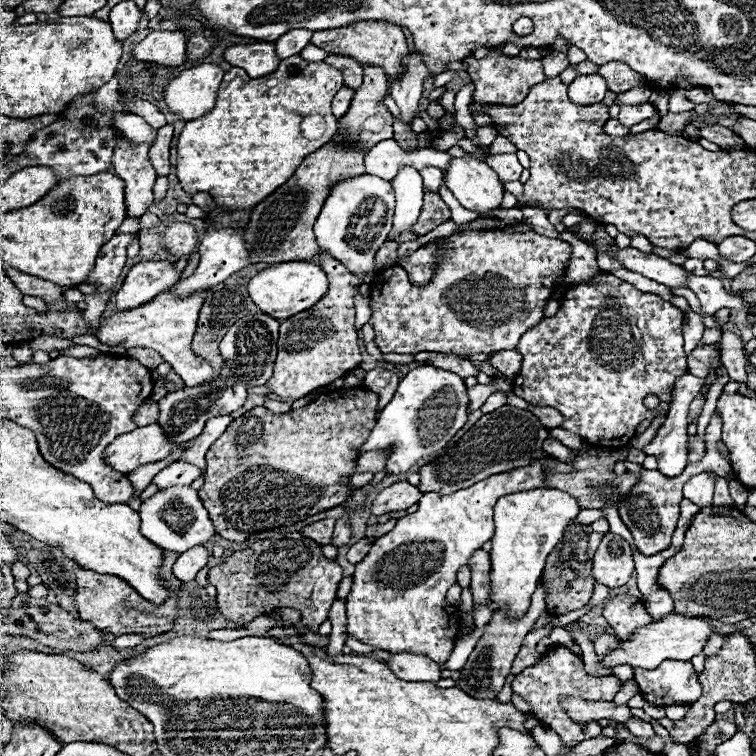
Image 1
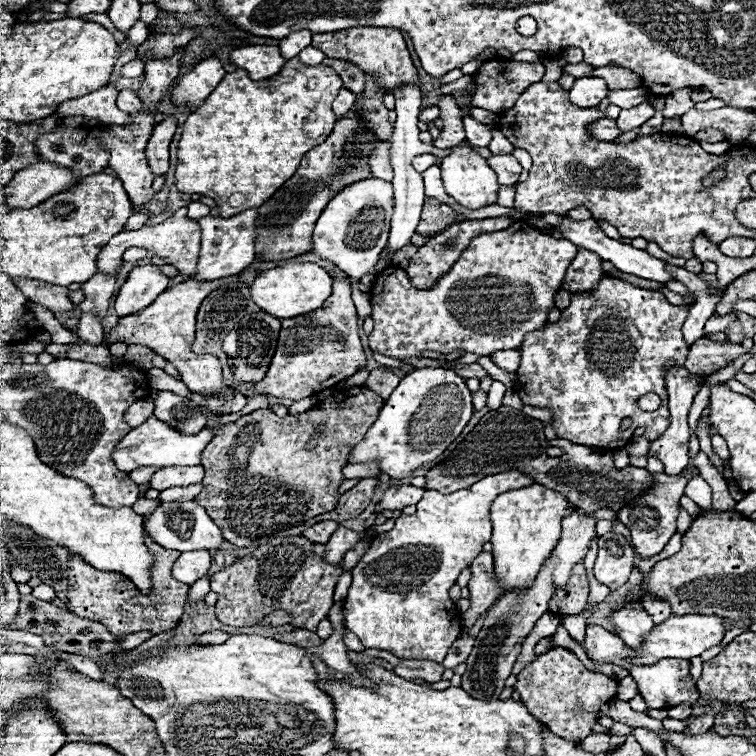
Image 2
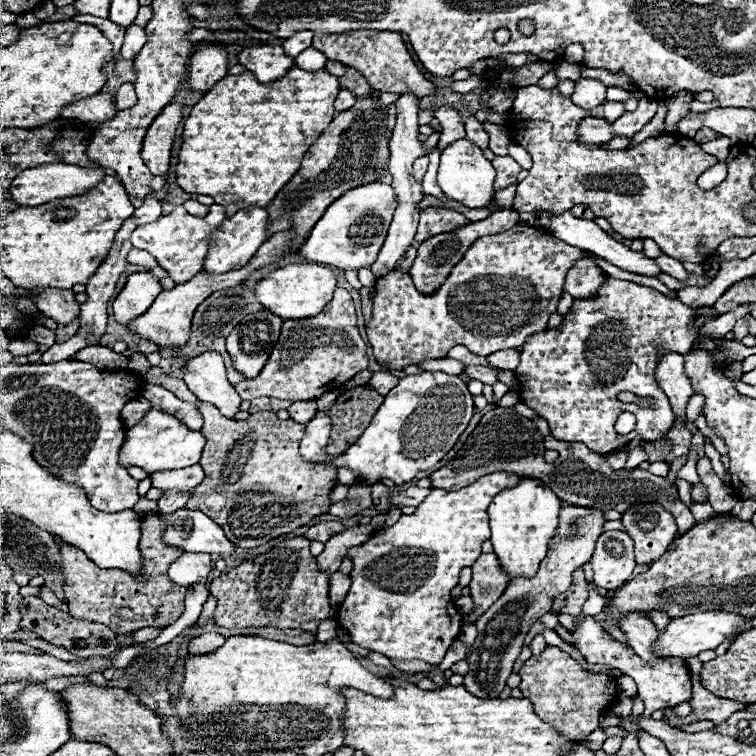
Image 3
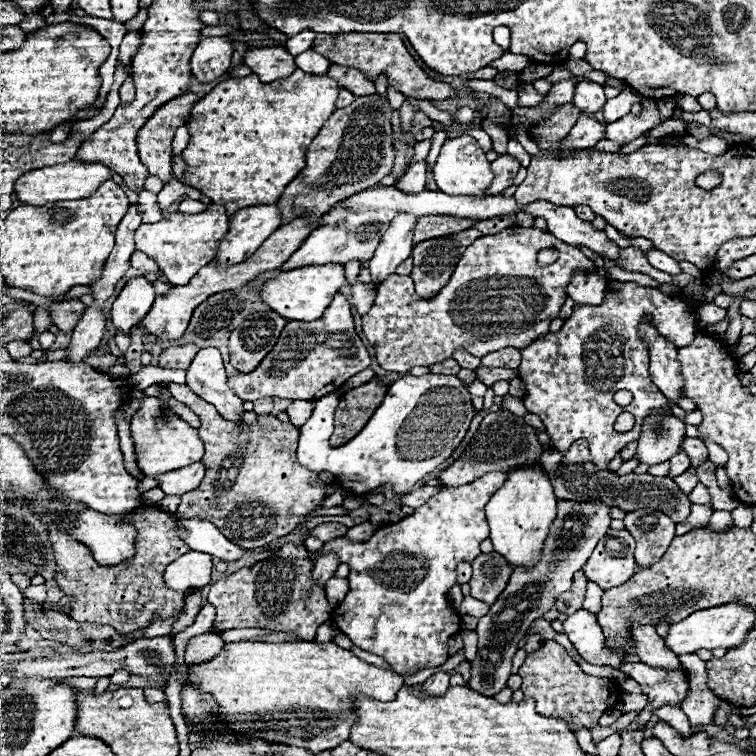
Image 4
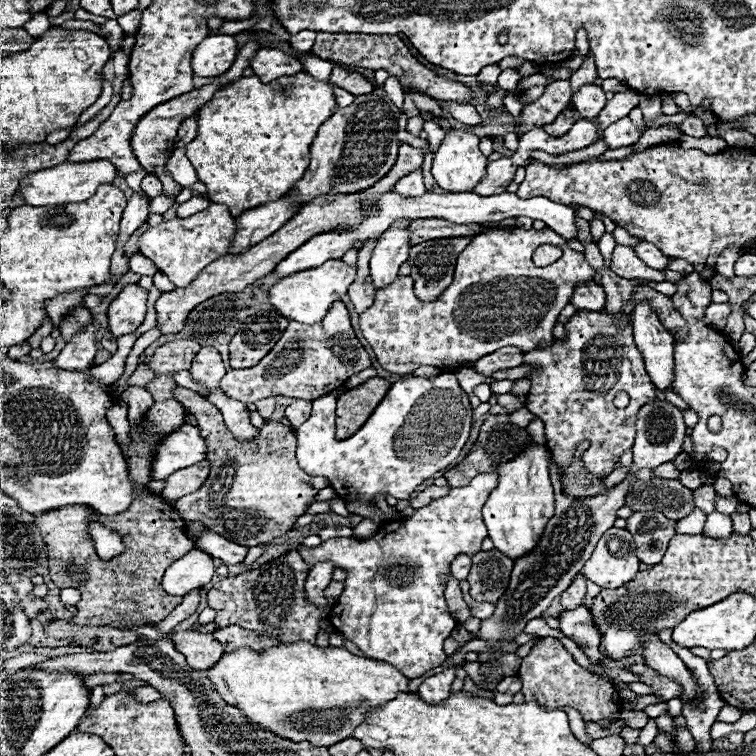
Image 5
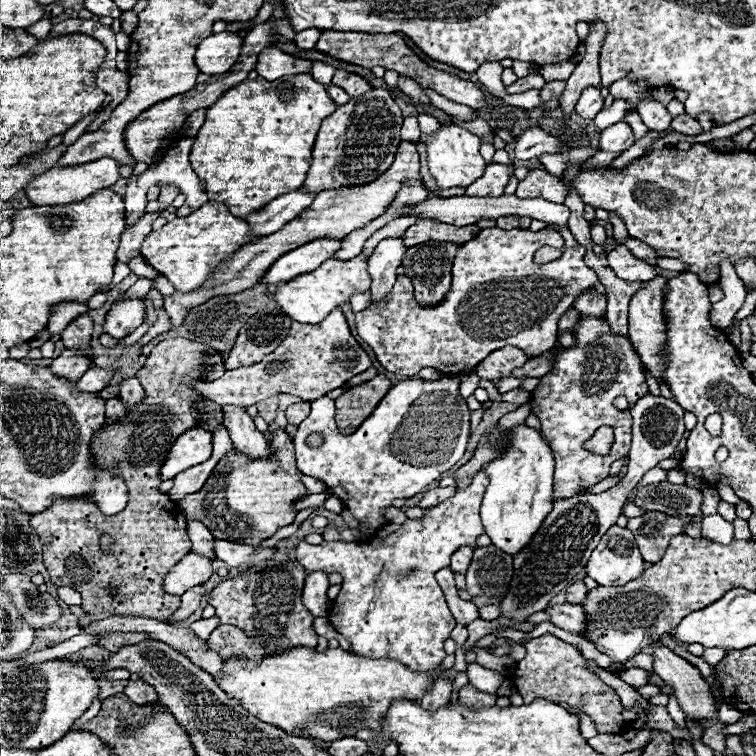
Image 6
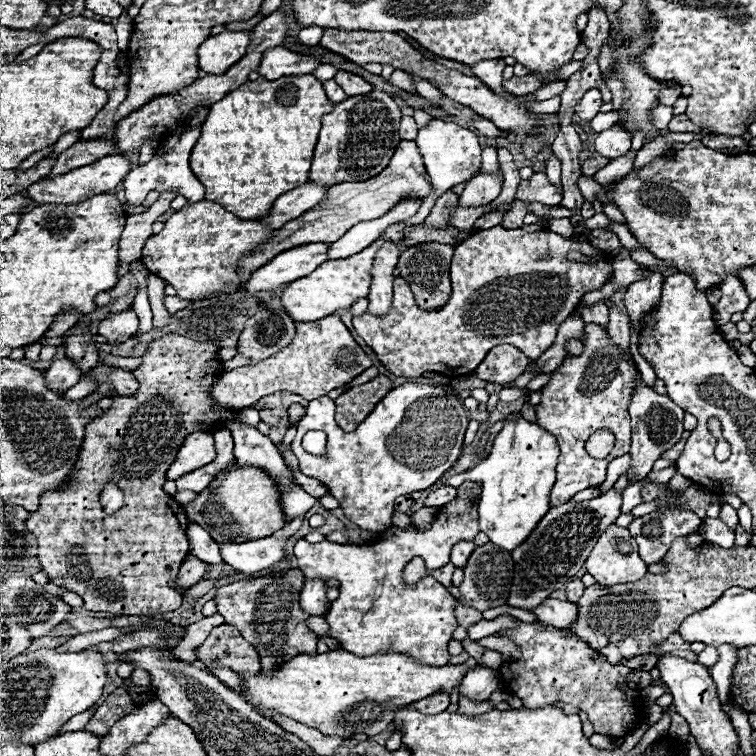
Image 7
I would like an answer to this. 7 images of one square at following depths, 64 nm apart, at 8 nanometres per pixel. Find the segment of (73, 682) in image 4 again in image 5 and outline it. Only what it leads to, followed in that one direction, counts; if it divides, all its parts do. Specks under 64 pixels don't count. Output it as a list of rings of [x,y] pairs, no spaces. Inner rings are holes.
[[[98,673],[85,676],[84,683],[88,687],[94,688],[99,685],[114,683],[118,678],[120,678],[120,676],[122,676],[122,674],[120,673],[115,673],[115,674]]]

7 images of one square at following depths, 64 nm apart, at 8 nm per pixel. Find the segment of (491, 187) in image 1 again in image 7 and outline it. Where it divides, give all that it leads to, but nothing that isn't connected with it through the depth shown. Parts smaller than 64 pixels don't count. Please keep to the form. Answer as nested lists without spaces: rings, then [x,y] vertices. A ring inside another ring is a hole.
[[[432,118],[424,128],[418,130],[418,136],[416,136],[416,146],[424,158],[424,164],[426,164],[426,170],[428,170],[428,176],[434,184],[434,194],[430,198],[422,201],[421,207],[418,212],[407,220],[406,222],[400,222],[389,226],[384,233],[382,238],[387,238],[394,242],[402,239],[403,229],[410,225],[417,225],[423,223],[425,218],[429,215],[431,209],[436,202],[436,198],[450,190],[452,186],[460,184],[460,182],[468,182],[474,174],[480,172],[480,144],[478,144],[478,136],[454,122],[442,122],[440,118]]]

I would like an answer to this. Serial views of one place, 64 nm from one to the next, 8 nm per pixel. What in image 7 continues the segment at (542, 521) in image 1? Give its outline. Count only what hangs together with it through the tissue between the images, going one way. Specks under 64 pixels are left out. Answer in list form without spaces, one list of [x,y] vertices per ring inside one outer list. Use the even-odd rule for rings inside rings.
[[[512,412],[506,416],[504,428],[496,434],[490,456],[472,470],[449,477],[445,484],[457,488],[466,480],[482,482],[482,494],[478,498],[480,530],[488,534],[490,542],[512,552],[550,510],[548,494],[556,482],[558,456],[560,448],[556,436],[542,426],[528,422],[522,414]]]

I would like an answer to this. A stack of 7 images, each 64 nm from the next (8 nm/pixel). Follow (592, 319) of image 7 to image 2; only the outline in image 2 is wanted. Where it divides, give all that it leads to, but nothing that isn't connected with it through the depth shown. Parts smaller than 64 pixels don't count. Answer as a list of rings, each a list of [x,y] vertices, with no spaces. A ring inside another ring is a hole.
[[[578,250],[578,258],[570,264],[566,272],[562,288],[572,294],[582,294],[584,290],[594,290],[594,286],[602,280],[602,260],[598,254],[590,254],[590,250]]]

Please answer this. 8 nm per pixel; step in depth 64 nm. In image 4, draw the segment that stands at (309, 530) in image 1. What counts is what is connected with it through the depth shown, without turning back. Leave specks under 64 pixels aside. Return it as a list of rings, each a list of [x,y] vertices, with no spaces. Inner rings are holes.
[[[320,524],[320,526],[316,526],[314,530],[312,530],[312,536],[316,536],[316,538],[320,538],[322,542],[328,542],[328,540],[332,540],[332,538],[341,537],[342,534],[346,534],[348,532],[348,528],[344,526],[344,524]]]

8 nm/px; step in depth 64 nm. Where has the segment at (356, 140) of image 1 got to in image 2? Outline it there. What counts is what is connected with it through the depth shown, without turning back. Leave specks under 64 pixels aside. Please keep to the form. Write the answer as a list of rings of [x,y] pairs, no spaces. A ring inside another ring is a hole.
[[[368,76],[366,90],[358,98],[354,110],[364,116],[366,126],[370,126],[370,130],[374,130],[380,140],[390,140],[392,124],[388,122],[388,108],[382,104],[382,96],[384,90]]]

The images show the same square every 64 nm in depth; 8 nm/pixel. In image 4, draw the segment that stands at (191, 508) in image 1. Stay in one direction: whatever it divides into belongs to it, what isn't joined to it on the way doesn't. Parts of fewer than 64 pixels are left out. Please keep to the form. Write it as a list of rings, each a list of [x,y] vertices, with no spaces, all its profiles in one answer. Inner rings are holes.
[[[180,514],[176,516],[178,516],[178,534],[182,534],[182,540],[192,550],[206,552],[222,562],[236,562],[242,558],[244,548],[232,544],[210,522],[200,520],[200,518],[180,518]]]

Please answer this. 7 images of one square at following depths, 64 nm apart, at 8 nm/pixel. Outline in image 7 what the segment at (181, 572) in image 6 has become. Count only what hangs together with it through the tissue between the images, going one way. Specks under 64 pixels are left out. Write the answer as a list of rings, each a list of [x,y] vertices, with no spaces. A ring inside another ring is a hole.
[[[188,556],[188,558],[184,560],[184,564],[182,564],[176,580],[174,580],[174,588],[180,590],[180,592],[184,592],[184,590],[188,590],[190,586],[194,586],[194,584],[202,578],[202,574],[206,572],[206,566],[208,566],[208,564],[202,562],[202,560],[198,560],[196,556]]]

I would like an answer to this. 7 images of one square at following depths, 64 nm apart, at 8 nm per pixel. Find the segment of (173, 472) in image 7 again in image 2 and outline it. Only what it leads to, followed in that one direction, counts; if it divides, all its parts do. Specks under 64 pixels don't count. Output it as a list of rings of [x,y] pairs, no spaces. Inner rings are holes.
[[[150,416],[144,424],[138,428],[132,428],[116,446],[112,460],[122,472],[132,472],[138,466],[152,466],[152,468],[168,468],[168,466],[198,466],[200,454],[210,442],[212,432],[202,430],[198,434],[184,434],[176,428],[172,428],[168,422],[158,420],[156,416]]]

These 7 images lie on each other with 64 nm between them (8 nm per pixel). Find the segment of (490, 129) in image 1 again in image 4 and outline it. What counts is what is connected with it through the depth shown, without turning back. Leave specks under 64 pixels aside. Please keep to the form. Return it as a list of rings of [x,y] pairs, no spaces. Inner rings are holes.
[[[472,128],[470,132],[468,132],[470,136],[474,136],[476,140],[478,140],[478,144],[480,144],[480,148],[484,150],[484,152],[490,152],[492,150],[492,140],[490,140],[490,136],[484,132],[484,130],[478,130],[478,128]]]

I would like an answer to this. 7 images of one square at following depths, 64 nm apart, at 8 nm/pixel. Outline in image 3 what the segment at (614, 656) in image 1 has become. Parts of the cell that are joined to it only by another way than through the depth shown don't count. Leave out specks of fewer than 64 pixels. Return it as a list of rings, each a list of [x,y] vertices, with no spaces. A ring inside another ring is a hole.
[[[708,610],[708,612],[690,614],[684,618],[674,618],[666,626],[666,630],[658,634],[654,652],[662,654],[662,656],[674,656],[674,658],[698,656],[704,650],[714,650],[716,646],[720,646],[726,640],[734,640],[742,632],[740,628],[746,624],[746,620],[748,620],[746,616],[740,616],[734,612],[724,612],[724,610]]]

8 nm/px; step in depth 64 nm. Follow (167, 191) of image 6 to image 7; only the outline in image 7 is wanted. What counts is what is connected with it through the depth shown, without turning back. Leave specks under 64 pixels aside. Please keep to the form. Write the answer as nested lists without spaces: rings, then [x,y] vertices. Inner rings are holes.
[[[160,194],[160,198],[142,214],[138,216],[128,216],[128,224],[122,232],[122,238],[120,238],[120,262],[134,262],[134,260],[140,260],[142,258],[142,246],[146,244],[146,240],[152,236],[152,224],[170,208],[170,200],[174,198],[176,194]]]

